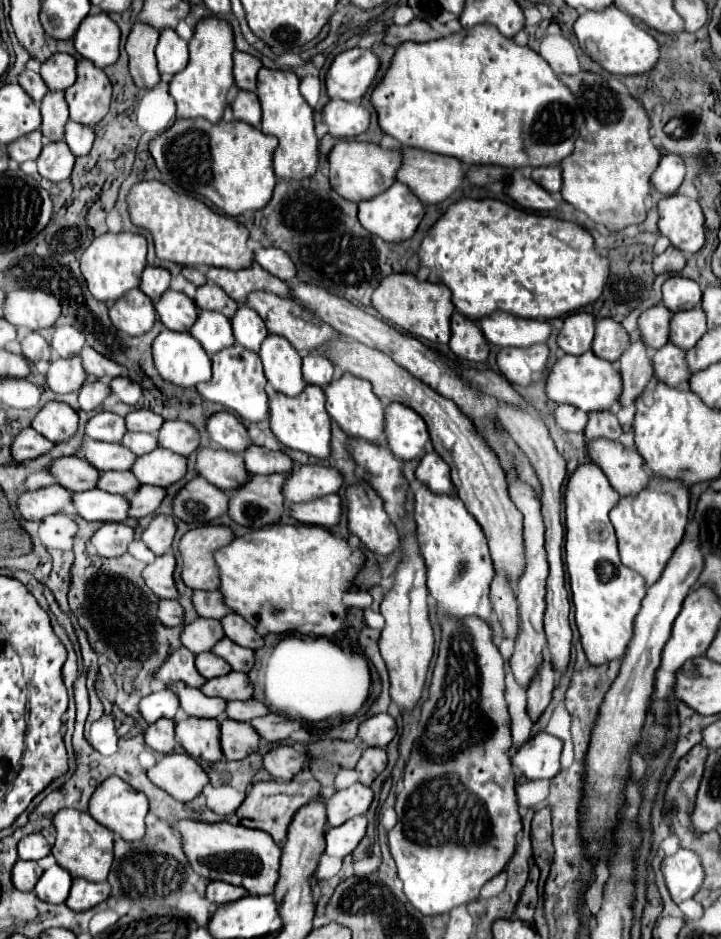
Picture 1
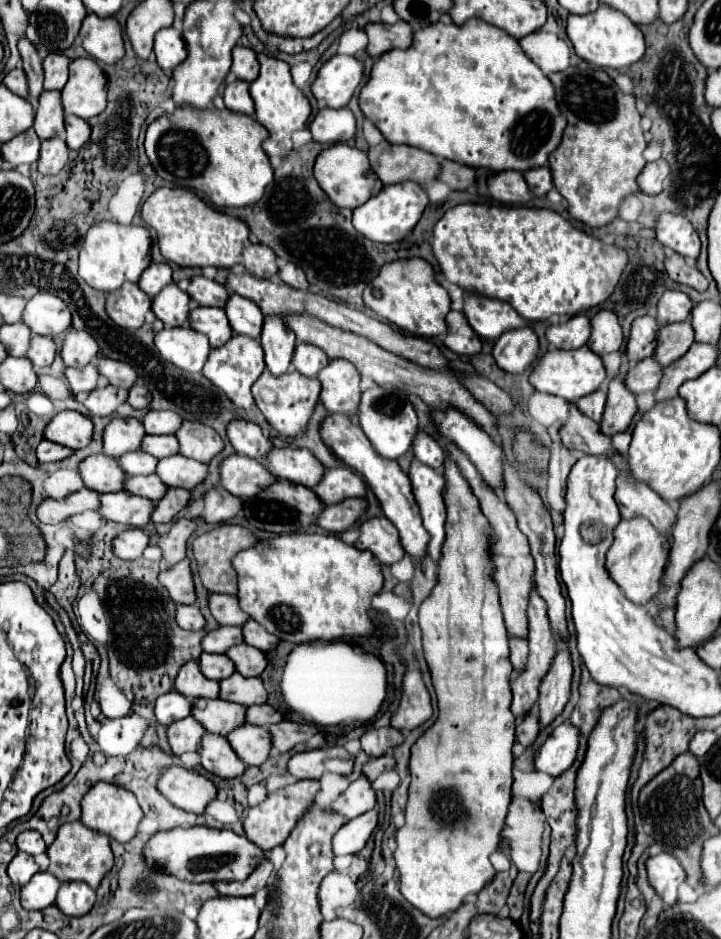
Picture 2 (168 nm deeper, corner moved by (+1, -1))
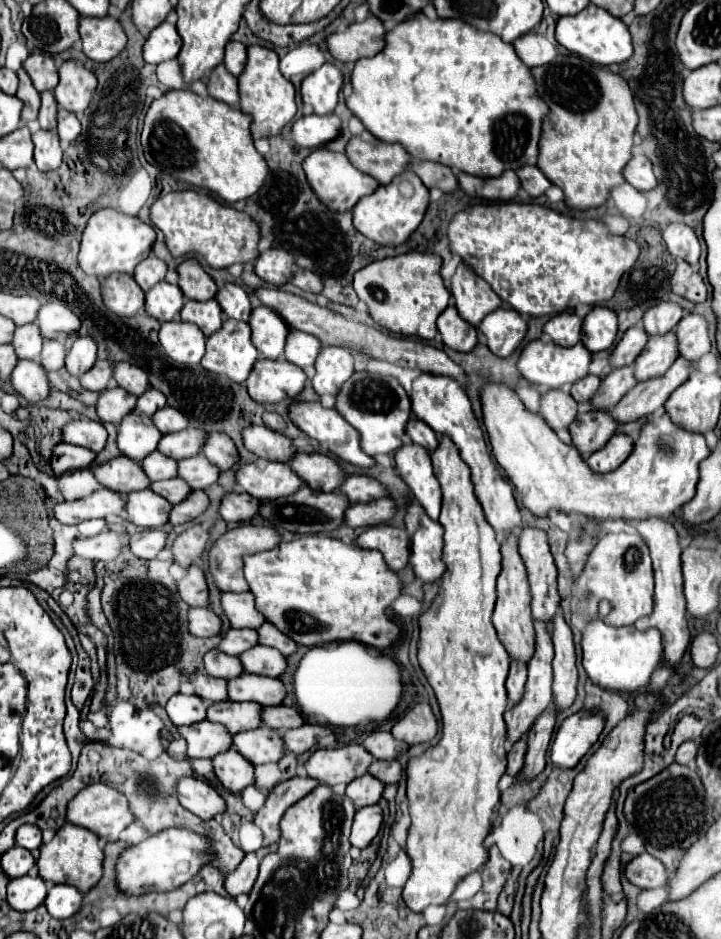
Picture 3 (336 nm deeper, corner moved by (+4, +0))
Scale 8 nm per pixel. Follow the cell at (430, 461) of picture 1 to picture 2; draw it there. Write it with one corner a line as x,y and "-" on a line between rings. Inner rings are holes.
419,430
419,436
415,438
413,452
415,452
415,458
421,464
431,466
433,470
439,470
445,462
445,450
429,434
425,434
423,430

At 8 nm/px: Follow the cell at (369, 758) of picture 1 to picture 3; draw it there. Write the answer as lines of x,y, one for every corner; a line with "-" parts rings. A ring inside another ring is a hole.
374,761
368,769
376,779
380,779
384,785
398,783
402,777
402,765
398,761

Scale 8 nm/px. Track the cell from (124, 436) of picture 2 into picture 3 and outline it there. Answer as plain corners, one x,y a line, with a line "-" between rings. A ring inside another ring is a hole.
130,413
122,419
118,429
118,449
134,461
142,461
146,455
154,453
160,439
162,433
154,421
142,413

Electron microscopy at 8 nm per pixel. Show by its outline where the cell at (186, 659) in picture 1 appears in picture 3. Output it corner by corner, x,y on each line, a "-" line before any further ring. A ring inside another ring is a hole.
196,673
196,677
192,679
196,685
196,695
210,701
210,703
218,703
218,701
228,701
228,681
226,679
218,679
218,677
210,677
204,673

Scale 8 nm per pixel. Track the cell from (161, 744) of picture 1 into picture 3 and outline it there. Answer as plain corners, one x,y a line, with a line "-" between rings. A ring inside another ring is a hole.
202,721
188,727
180,727
180,735
188,741
188,757
216,757
232,747
232,735
224,725

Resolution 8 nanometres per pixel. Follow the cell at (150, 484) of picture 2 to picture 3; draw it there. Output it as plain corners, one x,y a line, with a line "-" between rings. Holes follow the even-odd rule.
168,479
168,481
160,481
160,483
152,483
152,491
164,495
170,503
180,503
190,495
190,485
184,479

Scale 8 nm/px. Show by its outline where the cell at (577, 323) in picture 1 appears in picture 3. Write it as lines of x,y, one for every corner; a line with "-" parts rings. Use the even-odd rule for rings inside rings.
560,313
554,315
546,325
544,333
550,335
550,339
562,347
572,347
580,341
582,335
582,319
574,313

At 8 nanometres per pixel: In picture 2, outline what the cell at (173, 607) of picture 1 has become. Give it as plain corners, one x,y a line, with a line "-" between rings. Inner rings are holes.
185,604
177,606
175,620
185,630
201,630
205,626
205,620
203,620
203,616
201,616
197,606
185,606

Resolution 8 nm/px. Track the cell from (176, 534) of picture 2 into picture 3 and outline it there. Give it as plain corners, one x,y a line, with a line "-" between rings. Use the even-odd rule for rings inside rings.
192,525
190,529
186,529
182,535
178,535
178,539
172,545
176,563
188,569
198,557
202,557
202,553
206,551
208,539
210,539
210,533
206,527
202,529
200,525

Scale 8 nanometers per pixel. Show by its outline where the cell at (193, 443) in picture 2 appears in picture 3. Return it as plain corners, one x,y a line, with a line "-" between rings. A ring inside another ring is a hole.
210,433
208,441
206,441
204,449
202,449
202,455
206,455
222,471
234,467
238,463
238,459
240,459
234,441
224,433

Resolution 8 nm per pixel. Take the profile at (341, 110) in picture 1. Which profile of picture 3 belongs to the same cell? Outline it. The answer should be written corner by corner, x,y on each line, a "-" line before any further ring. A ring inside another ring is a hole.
308,115
300,117
292,125
292,141
296,147
318,149
332,141
340,131
340,119
336,115

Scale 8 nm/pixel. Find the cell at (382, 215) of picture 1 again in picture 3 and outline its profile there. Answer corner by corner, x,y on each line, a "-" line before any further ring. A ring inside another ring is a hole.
404,171
400,177
396,177
392,183
388,185
382,185
378,187
372,195
360,199
360,203
352,209
354,213
354,223
356,223
356,229
366,235
368,239
372,239
374,243
380,243
380,245
390,245
390,247
396,247
396,245
402,245
408,241
408,237
418,229
418,225
422,223
424,219
424,213
426,213
426,207
428,207
428,189
424,187
424,183
412,173
412,171
-
402,179
410,179
412,185
414,185
414,195
412,197
402,197
400,191
398,191
398,183

